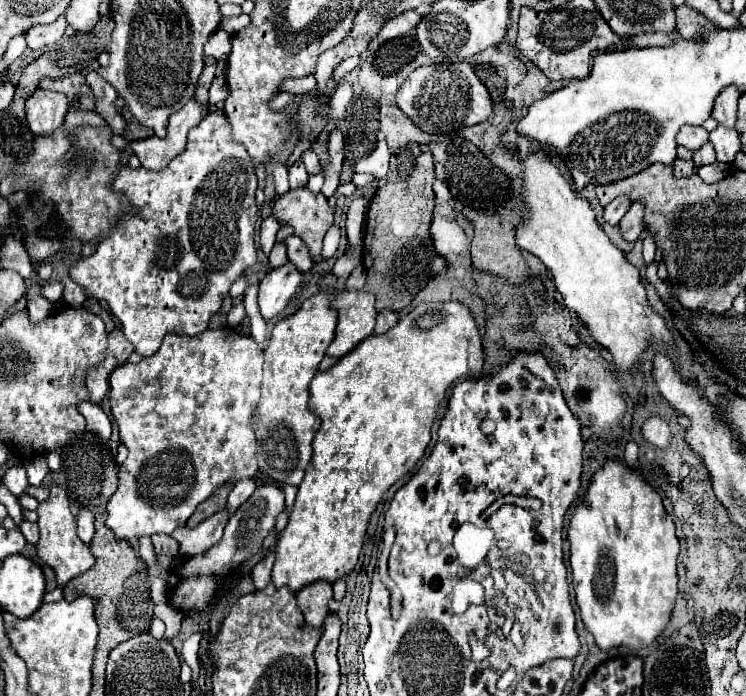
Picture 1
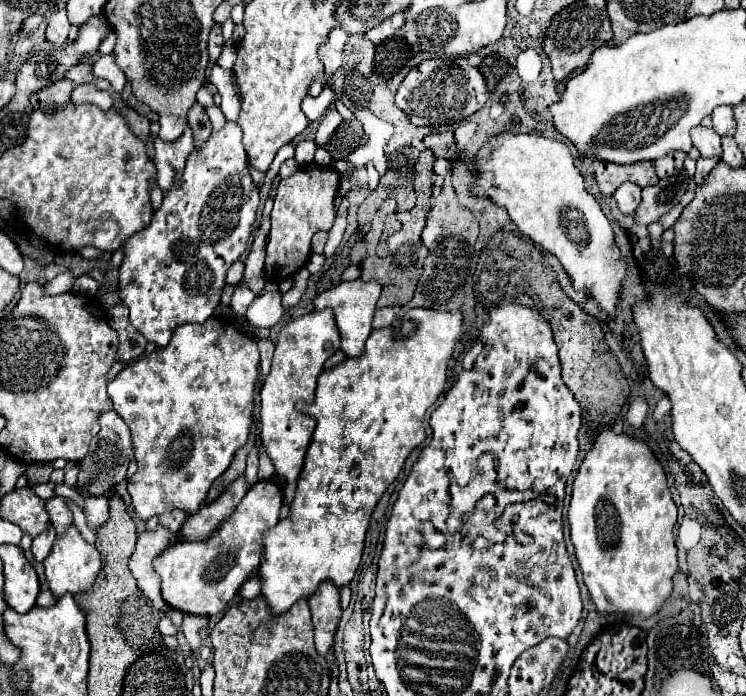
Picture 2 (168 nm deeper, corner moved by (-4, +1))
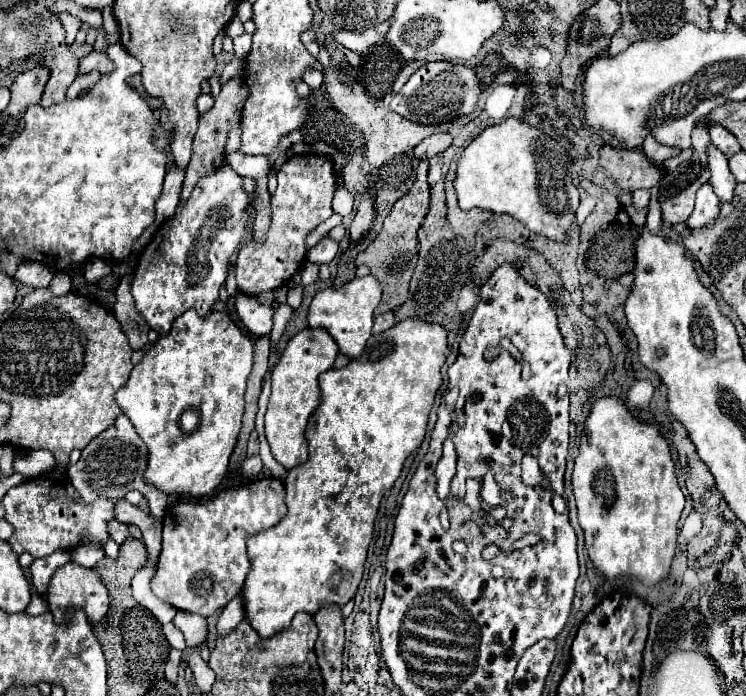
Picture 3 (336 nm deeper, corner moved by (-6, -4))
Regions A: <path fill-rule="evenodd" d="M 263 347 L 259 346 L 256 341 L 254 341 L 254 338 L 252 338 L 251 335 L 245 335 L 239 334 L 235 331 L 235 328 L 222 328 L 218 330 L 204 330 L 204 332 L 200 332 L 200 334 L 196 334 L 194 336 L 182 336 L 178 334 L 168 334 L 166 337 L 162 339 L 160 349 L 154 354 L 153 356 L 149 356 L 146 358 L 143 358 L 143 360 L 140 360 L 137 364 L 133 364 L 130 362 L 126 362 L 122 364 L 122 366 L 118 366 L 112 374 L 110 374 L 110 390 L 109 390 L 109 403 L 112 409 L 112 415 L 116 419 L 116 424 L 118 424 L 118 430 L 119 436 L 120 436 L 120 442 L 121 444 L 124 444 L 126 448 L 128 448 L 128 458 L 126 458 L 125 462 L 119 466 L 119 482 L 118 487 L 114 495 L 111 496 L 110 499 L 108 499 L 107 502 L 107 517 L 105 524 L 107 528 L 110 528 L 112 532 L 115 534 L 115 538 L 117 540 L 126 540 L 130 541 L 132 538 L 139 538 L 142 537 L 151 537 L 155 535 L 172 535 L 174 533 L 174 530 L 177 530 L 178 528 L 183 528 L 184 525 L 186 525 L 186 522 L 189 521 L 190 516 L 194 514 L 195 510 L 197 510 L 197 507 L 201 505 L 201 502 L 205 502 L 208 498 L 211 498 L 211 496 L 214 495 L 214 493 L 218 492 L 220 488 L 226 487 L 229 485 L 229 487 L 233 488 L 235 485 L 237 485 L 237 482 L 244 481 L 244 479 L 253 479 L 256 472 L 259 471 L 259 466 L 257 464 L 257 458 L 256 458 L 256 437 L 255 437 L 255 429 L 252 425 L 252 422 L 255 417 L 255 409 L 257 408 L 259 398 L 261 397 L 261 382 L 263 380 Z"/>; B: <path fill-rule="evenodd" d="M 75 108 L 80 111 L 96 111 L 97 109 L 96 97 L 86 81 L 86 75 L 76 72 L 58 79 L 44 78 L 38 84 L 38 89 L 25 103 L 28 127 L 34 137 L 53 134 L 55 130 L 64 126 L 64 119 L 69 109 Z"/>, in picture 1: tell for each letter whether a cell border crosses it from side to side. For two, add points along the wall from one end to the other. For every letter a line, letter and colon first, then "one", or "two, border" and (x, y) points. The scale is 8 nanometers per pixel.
A: one
B: two, border (38, 89), (62, 92), (69, 108)

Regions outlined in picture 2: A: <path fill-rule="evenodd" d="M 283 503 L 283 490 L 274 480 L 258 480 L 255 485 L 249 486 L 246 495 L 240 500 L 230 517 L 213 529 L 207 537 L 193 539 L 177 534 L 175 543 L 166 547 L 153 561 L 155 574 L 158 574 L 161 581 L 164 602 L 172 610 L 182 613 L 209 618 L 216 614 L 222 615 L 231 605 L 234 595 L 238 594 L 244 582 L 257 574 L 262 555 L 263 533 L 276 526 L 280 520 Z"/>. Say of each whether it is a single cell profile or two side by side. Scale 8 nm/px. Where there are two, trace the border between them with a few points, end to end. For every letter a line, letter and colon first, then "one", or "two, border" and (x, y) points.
A: one

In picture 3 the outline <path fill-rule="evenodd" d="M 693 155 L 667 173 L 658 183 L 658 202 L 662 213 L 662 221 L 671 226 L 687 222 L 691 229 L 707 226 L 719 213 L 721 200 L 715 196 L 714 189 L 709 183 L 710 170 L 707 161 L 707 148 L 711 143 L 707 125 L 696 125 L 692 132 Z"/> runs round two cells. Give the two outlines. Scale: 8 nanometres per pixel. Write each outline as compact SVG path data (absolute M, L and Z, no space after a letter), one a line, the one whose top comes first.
M696 125L692 132L693 155L676 167L673 172L667 173L658 183L658 202L662 213L662 221L671 226L685 222L694 210L697 191L704 183L709 182L710 170L707 161L707 148L711 143L707 125Z
M709 182L703 184L697 191L694 210L690 217L686 219L691 229L699 229L707 226L713 219L716 219L719 213L719 204L721 200L715 196L714 189Z

